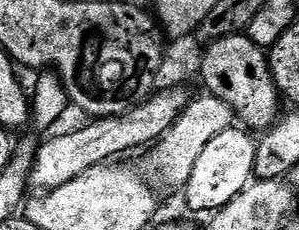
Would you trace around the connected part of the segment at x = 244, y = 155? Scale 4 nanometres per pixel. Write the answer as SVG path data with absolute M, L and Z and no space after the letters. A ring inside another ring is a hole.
M238 125L219 133L217 137L212 137L204 153L200 153L200 158L196 160L196 166L192 168L192 177L188 177L186 182L184 194L187 205L194 211L206 211L205 213L219 211L221 207L228 205L228 201L232 201L232 197L236 197L250 186L254 179L257 148L255 136Z

